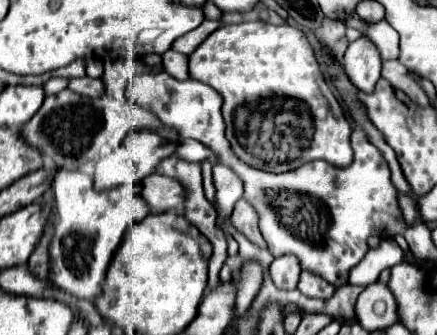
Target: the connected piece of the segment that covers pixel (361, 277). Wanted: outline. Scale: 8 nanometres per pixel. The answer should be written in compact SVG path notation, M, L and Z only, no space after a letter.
M382 239L376 249L370 249L364 259L350 271L348 281L353 285L370 285L378 279L380 271L390 269L396 263L404 263L406 253L398 247L394 239Z

